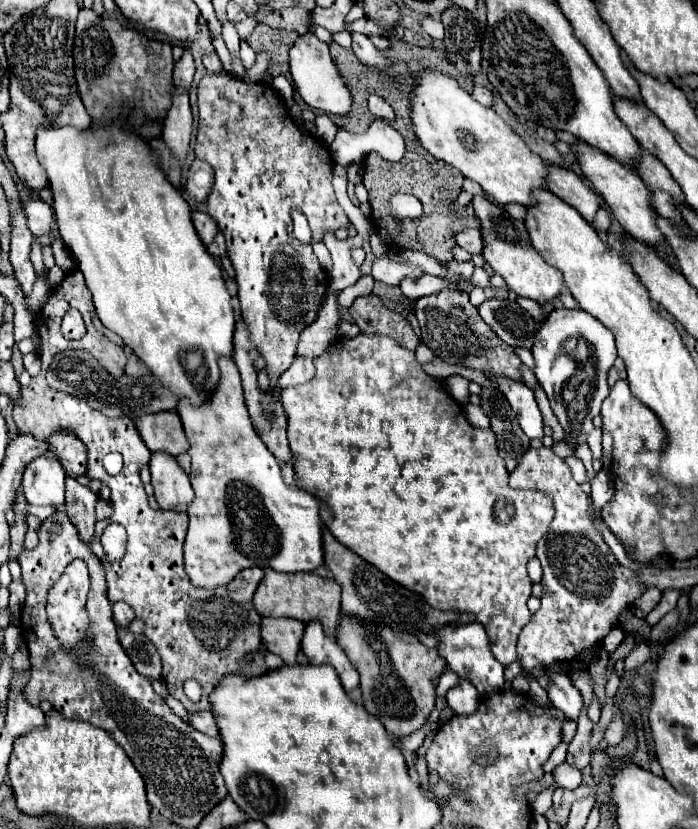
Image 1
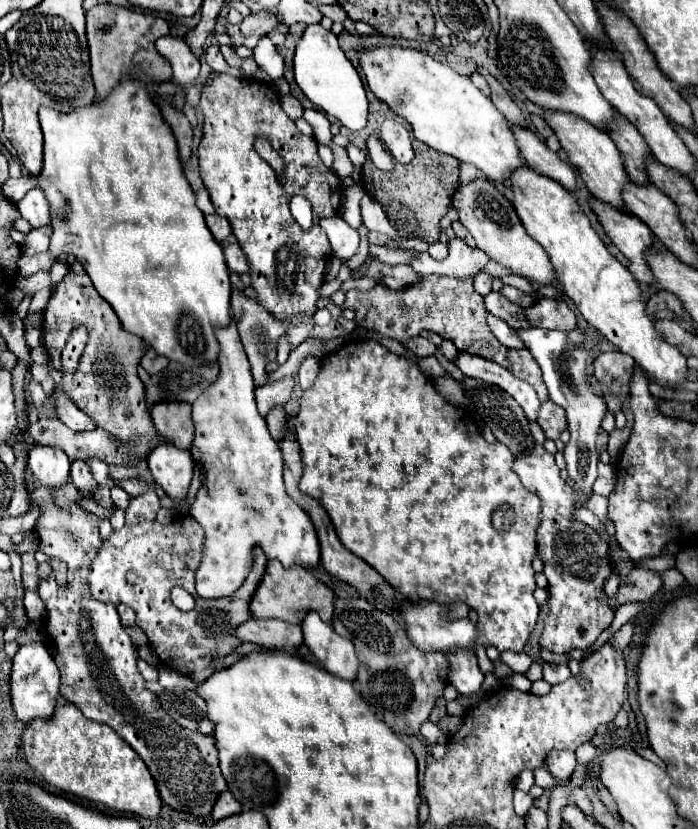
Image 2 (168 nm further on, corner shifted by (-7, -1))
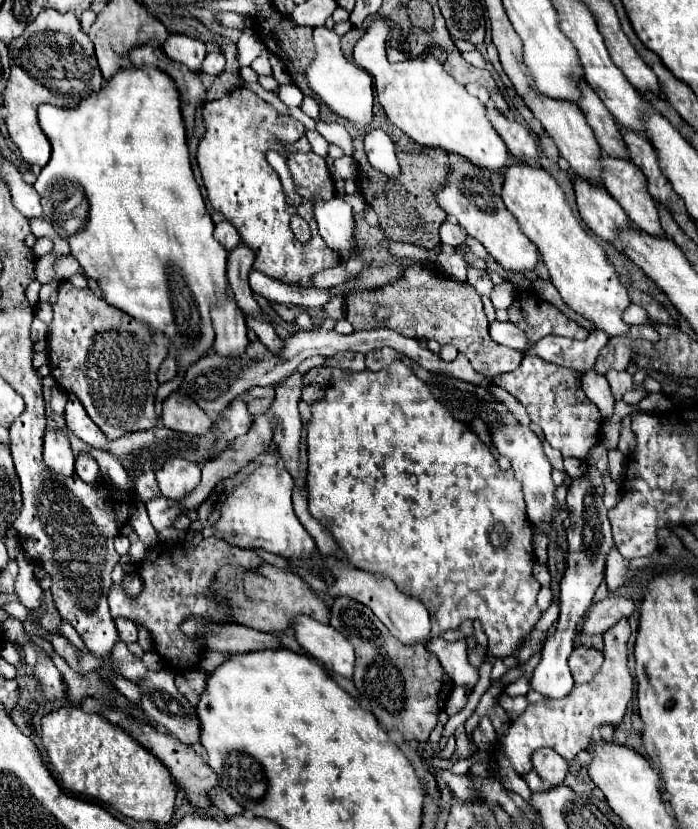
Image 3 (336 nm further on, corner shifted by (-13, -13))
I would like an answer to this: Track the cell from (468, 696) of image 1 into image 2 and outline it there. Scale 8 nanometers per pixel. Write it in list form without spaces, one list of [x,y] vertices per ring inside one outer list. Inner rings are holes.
[[[455,653],[455,657],[449,659],[449,683],[457,689],[463,697],[473,697],[479,693],[483,683],[483,673],[477,665],[477,657],[471,657],[471,653]]]

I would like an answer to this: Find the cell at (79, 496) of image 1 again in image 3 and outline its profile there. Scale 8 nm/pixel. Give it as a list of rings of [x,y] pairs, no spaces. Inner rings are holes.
[[[79,453],[75,459],[75,473],[85,481],[85,483],[97,483],[101,479],[99,475],[99,465],[89,453]]]

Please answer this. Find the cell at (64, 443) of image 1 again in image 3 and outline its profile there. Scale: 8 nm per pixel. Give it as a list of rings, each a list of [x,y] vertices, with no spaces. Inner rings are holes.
[[[69,395],[67,409],[65,409],[65,419],[69,431],[73,431],[79,439],[83,439],[87,445],[95,449],[109,449],[109,439],[103,435],[103,431],[93,423],[93,419],[85,413],[85,407],[75,395]]]

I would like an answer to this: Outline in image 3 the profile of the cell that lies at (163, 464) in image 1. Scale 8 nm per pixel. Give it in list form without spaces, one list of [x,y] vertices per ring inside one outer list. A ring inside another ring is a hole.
[[[171,457],[157,469],[157,483],[163,497],[181,499],[197,487],[201,481],[201,469],[197,463],[191,463],[181,457]]]

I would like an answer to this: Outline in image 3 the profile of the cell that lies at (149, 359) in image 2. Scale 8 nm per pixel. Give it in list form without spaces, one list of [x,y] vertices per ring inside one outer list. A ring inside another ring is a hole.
[[[169,355],[169,357],[163,361],[157,379],[159,379],[159,383],[165,383],[165,381],[171,381],[175,375],[177,375],[177,361],[175,361],[173,355]]]

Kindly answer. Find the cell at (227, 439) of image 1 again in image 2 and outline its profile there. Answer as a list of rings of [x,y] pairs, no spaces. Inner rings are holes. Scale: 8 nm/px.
[[[235,323],[225,329],[219,329],[215,335],[221,345],[219,377],[193,403],[195,441],[191,447],[193,459],[201,463],[205,469],[205,483],[199,487],[197,497],[189,507],[191,517],[195,517],[195,521],[203,527],[205,533],[201,563],[195,569],[197,595],[205,599],[233,595],[243,585],[245,577],[251,571],[255,547],[261,547],[267,559],[279,559],[285,569],[291,569],[295,565],[315,569],[321,561],[321,547],[309,513],[303,513],[303,509],[285,491],[281,475],[283,473],[281,449],[277,441],[273,441],[273,437],[267,433],[265,419],[257,411],[255,385]]]

